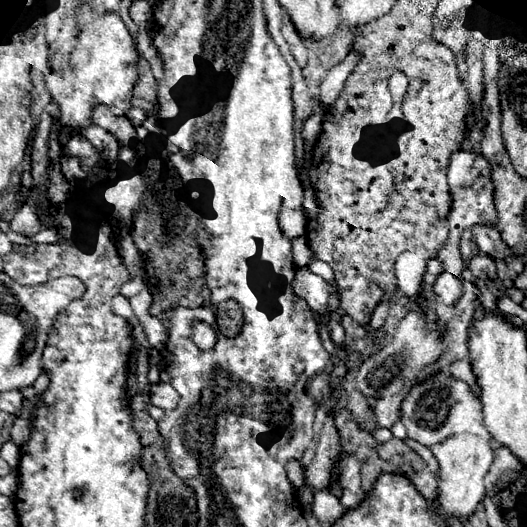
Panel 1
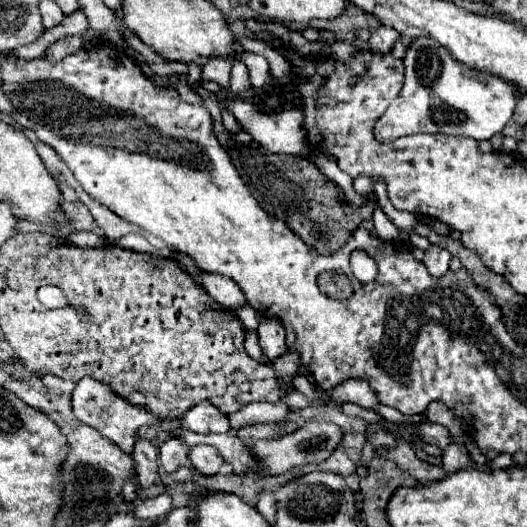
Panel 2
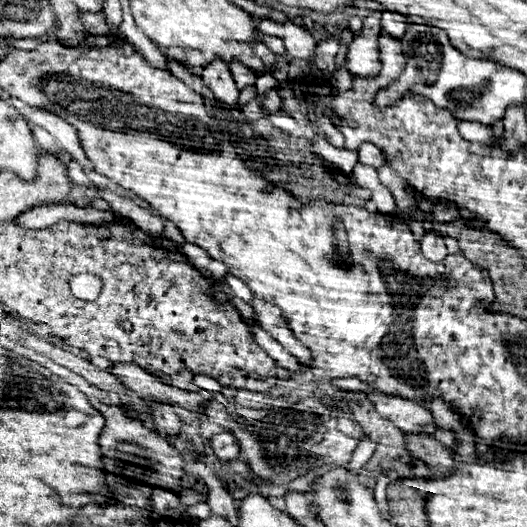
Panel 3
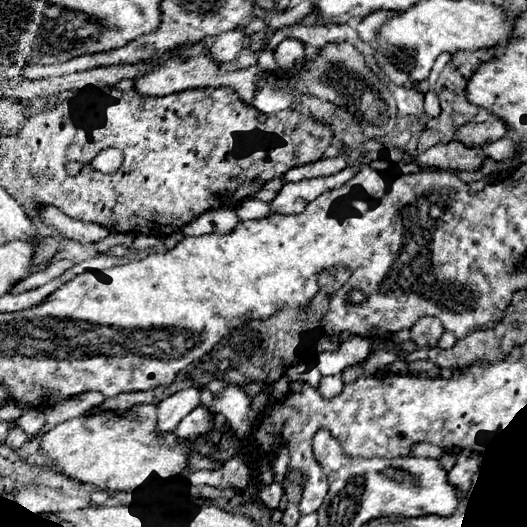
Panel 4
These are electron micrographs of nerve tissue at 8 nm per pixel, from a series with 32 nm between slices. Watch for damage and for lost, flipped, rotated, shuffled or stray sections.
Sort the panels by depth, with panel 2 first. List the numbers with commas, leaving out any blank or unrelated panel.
2, 1, 4, 3

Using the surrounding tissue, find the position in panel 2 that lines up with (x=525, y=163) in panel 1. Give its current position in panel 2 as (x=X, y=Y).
(x=60, y=445)

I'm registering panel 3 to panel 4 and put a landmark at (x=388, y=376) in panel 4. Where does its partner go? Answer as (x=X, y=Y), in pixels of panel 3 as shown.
(x=418, y=191)

